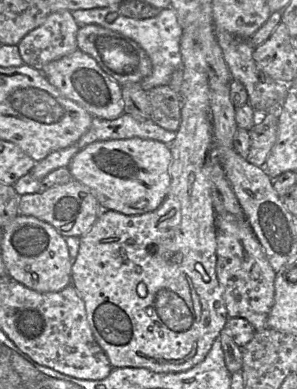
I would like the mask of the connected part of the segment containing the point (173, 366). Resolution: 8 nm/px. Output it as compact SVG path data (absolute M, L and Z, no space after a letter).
M195 26L183 28L180 41L180 52L183 60L183 82L181 86L181 123L175 139L169 144L172 154L170 165L171 183L166 197L154 211L141 215L126 215L114 210L102 210L89 231L80 237L77 257L72 261L71 285L77 290L84 301L87 320L92 334L109 359L113 368L134 367L147 368L156 373L184 372L204 360L215 339L228 319L223 288L216 273L216 212L211 198L210 172L212 168L213 147L213 113L210 105L210 85L206 69L206 61L198 39Z

